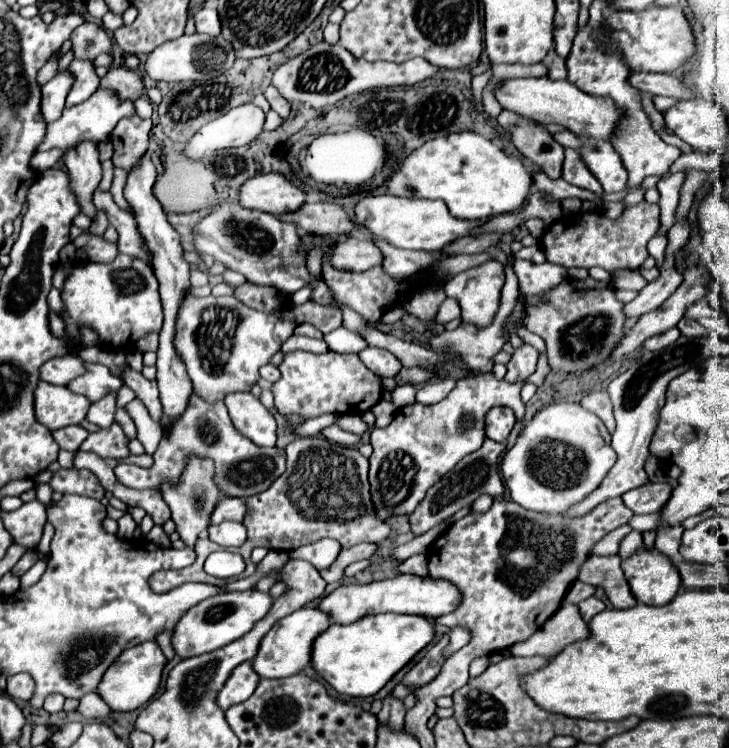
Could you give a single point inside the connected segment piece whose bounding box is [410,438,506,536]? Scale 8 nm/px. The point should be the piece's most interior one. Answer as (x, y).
(477, 474)

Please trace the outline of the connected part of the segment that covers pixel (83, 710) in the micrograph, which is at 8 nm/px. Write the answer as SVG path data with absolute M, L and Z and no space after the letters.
M90 692L90 694L86 694L86 696L80 700L78 712L80 712L84 718L98 720L98 718L106 718L106 716L110 714L110 708L108 708L108 704L102 700L102 696L100 696L98 692Z

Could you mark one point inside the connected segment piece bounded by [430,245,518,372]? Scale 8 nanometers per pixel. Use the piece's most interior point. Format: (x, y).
(476, 346)

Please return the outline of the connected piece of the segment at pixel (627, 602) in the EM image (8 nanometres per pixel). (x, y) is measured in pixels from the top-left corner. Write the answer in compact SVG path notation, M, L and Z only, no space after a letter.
M590 556L584 562L578 580L604 588L614 608L632 608L638 604L620 568L620 556Z

